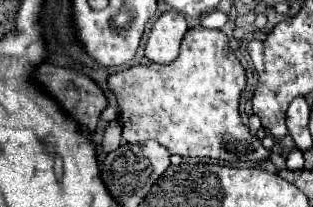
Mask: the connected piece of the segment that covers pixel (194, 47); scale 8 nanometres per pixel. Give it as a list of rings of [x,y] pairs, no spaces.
[[[193,26],[187,30],[179,56],[167,64],[133,66],[111,74],[107,84],[117,98],[125,142],[157,140],[171,154],[215,158],[223,162],[265,160],[269,150],[241,122],[239,96],[245,88],[245,70],[229,48],[221,30]]]

